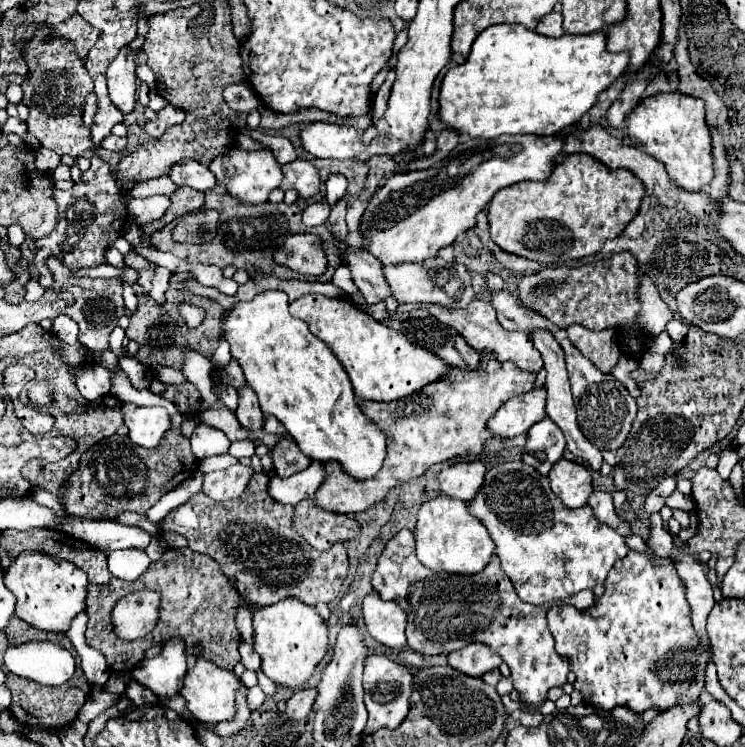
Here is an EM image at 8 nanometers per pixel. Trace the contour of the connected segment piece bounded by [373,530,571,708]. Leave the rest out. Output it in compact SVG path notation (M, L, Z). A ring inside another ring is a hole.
M401 530L387 542L383 554L377 560L377 568L373 572L373 590L383 600L397 602L409 614L407 644L417 654L423 654L423 656L449 654L471 642L483 642L491 646L491 650L497 652L505 660L505 664L511 668L513 686L519 692L521 704L539 708L547 700L547 692L553 686L563 686L567 682L567 674L571 672L571 662L559 656L555 650L555 640L545 620L549 604L533 606L533 604L525 604L523 600L519 600L513 584L509 584L509 578L499 568L499 560L495 556L491 558L491 562L481 574L459 576L459 574L447 574L447 572L433 572L415 558L415 540L413 540L411 530Z

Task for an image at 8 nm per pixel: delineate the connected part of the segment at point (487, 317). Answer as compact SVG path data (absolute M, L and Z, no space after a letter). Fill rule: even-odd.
M475 298L467 308L443 308L441 304L407 304L405 310L413 310L413 308L421 308L421 310L427 310L431 316L437 316L437 320L441 320L443 324L447 324L449 328L453 328L455 332L459 332L467 344L475 350L487 350L487 352L495 352L497 358L501 362L505 360L513 360L519 368L523 370L529 370L529 372L539 372L543 368L543 360L541 360L541 354L533 348L531 340L529 340L529 334L525 332L511 332L511 330L505 330L499 320L497 320L497 314L493 312L493 306L485 300L479 300Z

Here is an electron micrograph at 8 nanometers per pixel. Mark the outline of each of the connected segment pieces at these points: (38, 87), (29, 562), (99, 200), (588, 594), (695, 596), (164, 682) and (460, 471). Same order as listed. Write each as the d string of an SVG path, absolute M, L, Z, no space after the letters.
M37 30L33 38L23 46L23 60L29 66L27 78L23 80L23 104L29 108L27 128L43 148L57 152L59 156L69 154L73 158L91 150L89 130L83 126L85 98L93 92L93 80L85 70L85 62L79 58L75 44L61 36L47 36Z
M23 552L3 572L3 582L17 598L15 616L39 630L65 632L69 630L71 620L85 610L85 596L89 584L87 574L67 560L51 558L37 552Z
M97 154L91 158L91 168L83 172L83 180L73 186L69 192L55 190L53 200L57 202L57 226L51 234L37 240L35 266L41 274L49 274L45 260L49 256L63 258L67 268L93 268L105 262L105 248L111 246L117 234L111 230L113 222L123 218L123 198L119 194L117 182L109 172L109 164Z
M581 590L579 594L571 596L571 604L573 604L577 610L587 610L593 602L595 602L595 598L593 598L593 592L591 592L591 590Z
M681 552L675 558L675 568L677 568L677 574L681 576L681 580L687 584L687 602L691 606L693 626L699 632L701 640L705 644L709 644L709 638L707 638L707 632L705 632L705 620L707 620L707 616L709 616L709 612L715 604L715 598L713 598L711 584L705 576L705 570L687 552Z
M171 638L163 644L161 654L151 660L143 660L137 670L133 670L133 678L151 688L157 696L173 696L183 684L183 676L187 672L185 660L185 642L181 638Z
M457 462L441 470L439 488L441 494L449 498L457 498L463 502L471 502L483 484L485 466L483 462Z

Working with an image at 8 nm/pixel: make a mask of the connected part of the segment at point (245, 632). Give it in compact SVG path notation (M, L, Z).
M239 602L239 610L237 610L237 630L241 632L241 636L251 642L251 634L253 634L253 626L251 626L251 612L247 610L249 604L247 602Z

